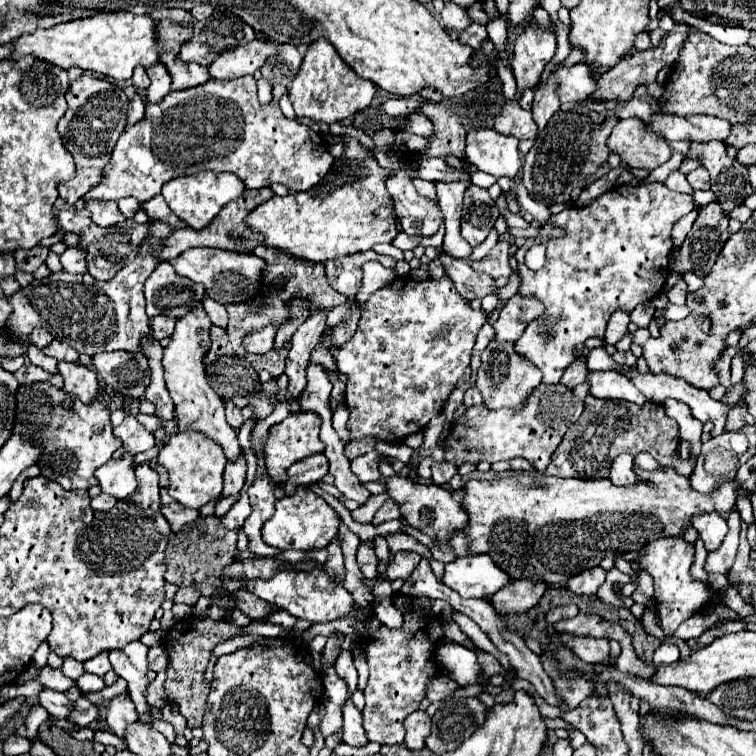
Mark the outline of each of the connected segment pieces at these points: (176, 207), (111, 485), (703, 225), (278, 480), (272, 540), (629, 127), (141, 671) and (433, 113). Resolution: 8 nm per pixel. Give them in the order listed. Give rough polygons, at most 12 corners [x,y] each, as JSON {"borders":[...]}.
{"borders":[[[229,172],[183,176],[163,186],[169,208],[193,230],[243,194]],[[133,454],[95,470],[105,494],[121,500],[135,492]],[[717,202],[703,206],[673,268],[705,278],[729,234]],[[297,412],[269,428],[265,468],[275,484],[287,468],[323,452],[321,418]],[[307,486],[277,500],[269,546],[327,548],[341,516]],[[639,118],[619,120],[607,144],[629,168],[655,170],[667,140]],[[139,640],[109,652],[113,670],[127,680],[141,724],[147,704],[147,646]],[[425,104],[435,136],[423,156],[465,154],[467,136],[461,118],[445,104]]]}

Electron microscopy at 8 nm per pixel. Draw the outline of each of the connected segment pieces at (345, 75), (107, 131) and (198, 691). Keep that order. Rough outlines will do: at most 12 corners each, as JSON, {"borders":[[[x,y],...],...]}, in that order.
{"borders":[[[327,38],[289,88],[297,118],[325,124],[367,108],[375,84]],[[71,82],[59,134],[75,176],[59,184],[73,206],[101,184],[127,124],[119,86]],[[185,618],[165,640],[165,694],[199,728],[211,650],[241,628]]]}

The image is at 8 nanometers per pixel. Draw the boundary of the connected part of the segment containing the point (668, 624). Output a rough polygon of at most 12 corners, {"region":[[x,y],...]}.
{"region":[[659,538],[639,564],[655,580],[655,608],[673,634],[711,602],[689,572],[694,544]]}

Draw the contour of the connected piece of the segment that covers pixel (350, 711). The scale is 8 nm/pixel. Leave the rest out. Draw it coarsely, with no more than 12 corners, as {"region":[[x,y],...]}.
{"region":[[351,696],[343,706],[343,742],[365,746],[363,716]]}

